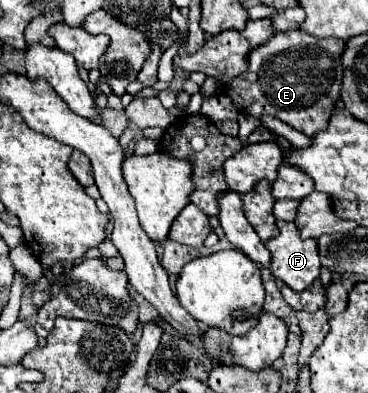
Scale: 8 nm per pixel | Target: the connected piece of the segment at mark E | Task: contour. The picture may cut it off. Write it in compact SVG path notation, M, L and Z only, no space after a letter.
M302 30L276 32L266 46L250 52L250 68L234 78L230 86L224 86L224 92L232 96L234 104L242 114L250 116L274 116L288 126L314 136L328 128L328 120L340 100L342 86L342 52L346 42L340 38L318 40Z

